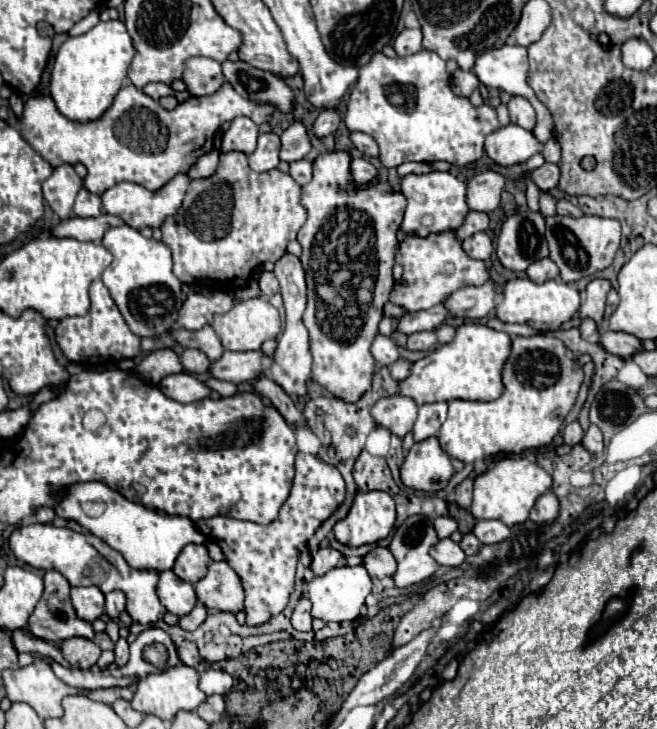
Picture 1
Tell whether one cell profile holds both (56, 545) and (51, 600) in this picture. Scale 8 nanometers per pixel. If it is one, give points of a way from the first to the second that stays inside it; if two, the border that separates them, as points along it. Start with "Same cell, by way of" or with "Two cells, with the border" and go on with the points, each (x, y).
Two cells, with the border (42, 573), (48, 570), (56, 570), (56, 572), (60, 572), (60, 574), (62, 574), (62, 576), (64, 576), (64, 578), (68, 580), (71, 587)

